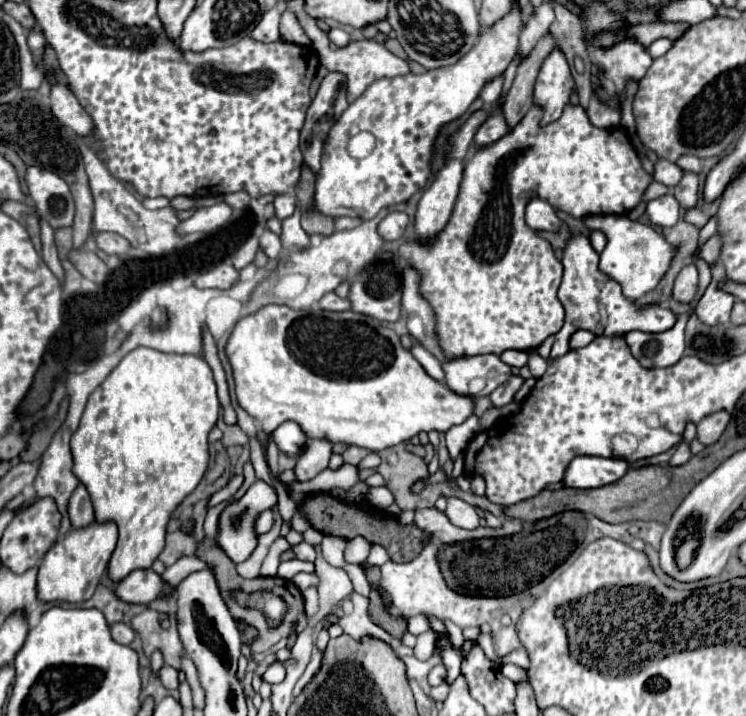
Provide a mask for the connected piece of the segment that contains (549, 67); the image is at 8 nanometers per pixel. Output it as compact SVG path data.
M555 47L543 61L533 89L533 103L543 109L541 125L557 121L563 115L563 109L569 105L569 99L575 91L577 85L571 75L571 65L565 53L559 47Z

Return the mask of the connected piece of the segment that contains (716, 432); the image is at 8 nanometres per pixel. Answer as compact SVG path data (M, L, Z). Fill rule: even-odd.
M717 411L715 415L707 415L703 421L697 423L697 439L703 445L717 443L721 433L725 431L727 423L729 423L729 413L727 411Z

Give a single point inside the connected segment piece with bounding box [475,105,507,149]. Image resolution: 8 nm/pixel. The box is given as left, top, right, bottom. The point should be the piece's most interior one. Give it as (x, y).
(495, 128)

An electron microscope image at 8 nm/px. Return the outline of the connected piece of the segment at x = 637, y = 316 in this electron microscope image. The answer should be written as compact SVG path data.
M583 235L571 237L563 251L561 263L563 263L563 279L559 285L559 301L563 303L565 309L565 323L555 335L549 361L555 361L569 351L569 337L577 329L587 329L595 335L605 337L621 337L633 329L659 333L665 331L667 327L673 327L675 315L669 309L661 309L659 305L637 305L621 293L619 283L599 269L599 253L591 247L587 237Z

